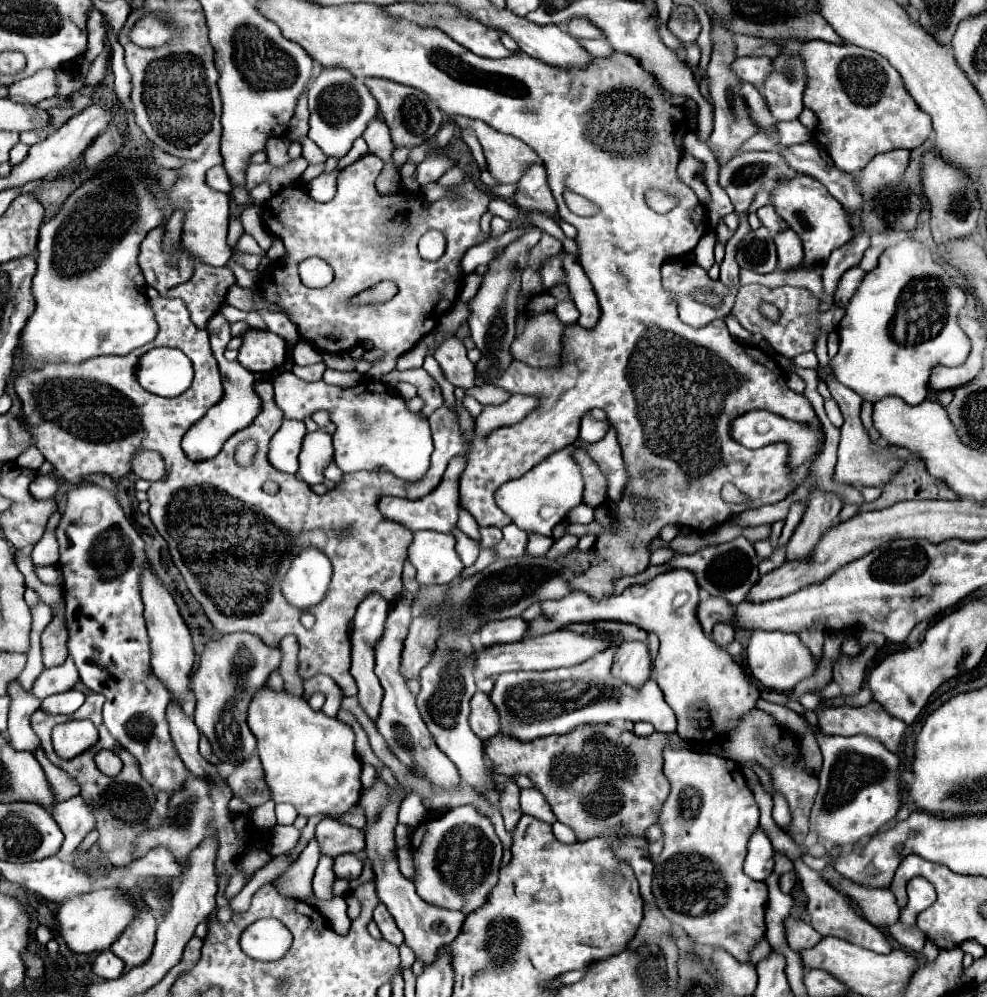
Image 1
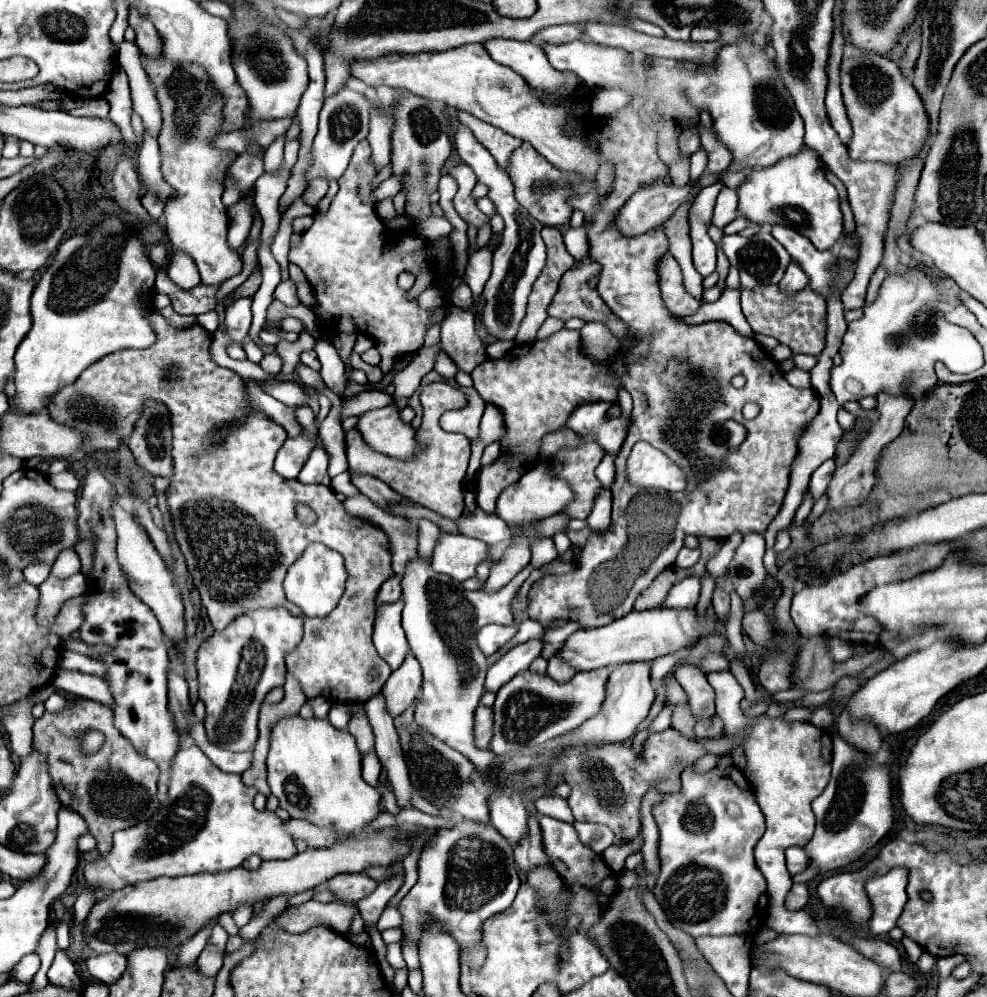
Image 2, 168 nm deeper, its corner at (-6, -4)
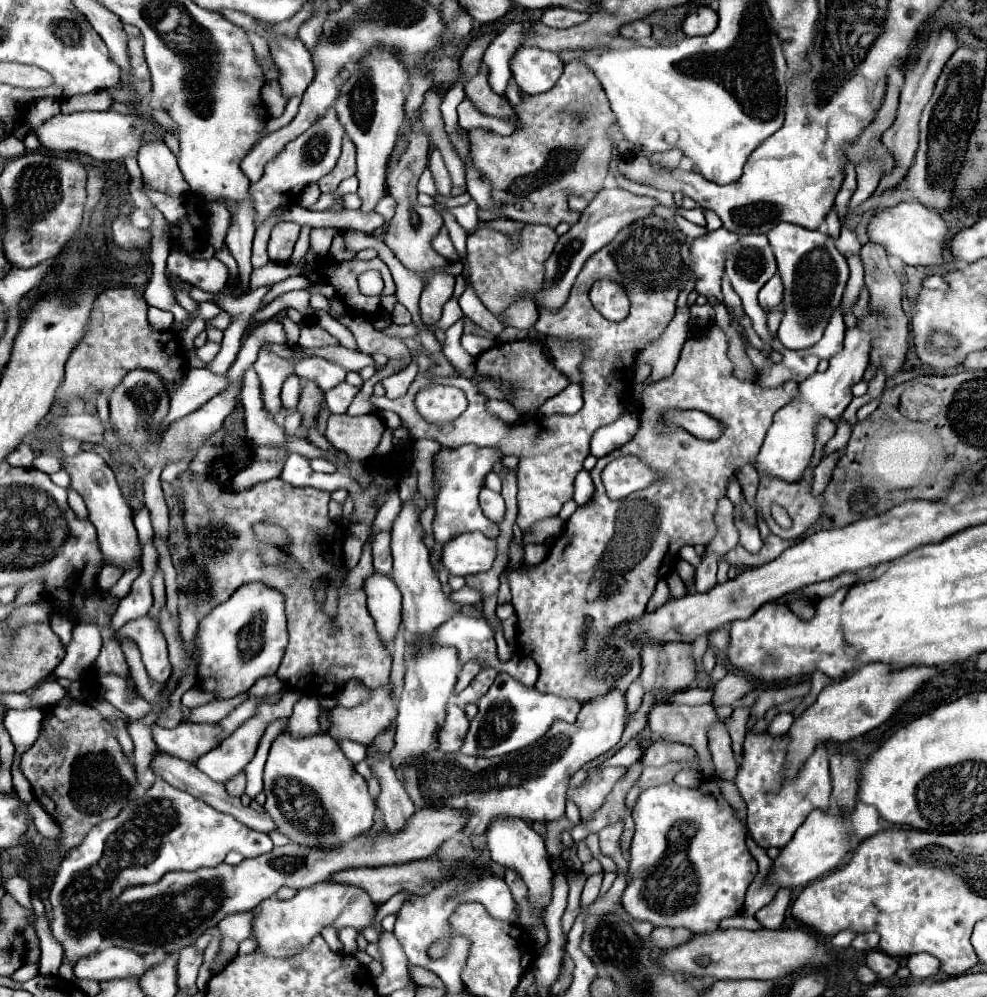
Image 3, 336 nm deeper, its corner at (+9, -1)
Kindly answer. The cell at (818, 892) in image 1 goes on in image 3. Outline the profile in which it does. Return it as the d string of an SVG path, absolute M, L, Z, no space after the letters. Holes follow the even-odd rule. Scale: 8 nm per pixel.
M871 950L865 958L865 964L879 976L879 980L885 980L889 976L893 976L899 968L899 962L897 958L881 952L881 950Z

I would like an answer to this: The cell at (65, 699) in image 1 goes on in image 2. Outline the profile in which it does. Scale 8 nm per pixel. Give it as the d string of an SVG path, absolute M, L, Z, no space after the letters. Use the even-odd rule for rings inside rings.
M52 693L46 701L44 701L44 707L46 707L46 711L50 711L50 713L54 713L54 711L62 711L64 707L68 707L70 705L70 701L66 701L62 695L58 695L58 693Z

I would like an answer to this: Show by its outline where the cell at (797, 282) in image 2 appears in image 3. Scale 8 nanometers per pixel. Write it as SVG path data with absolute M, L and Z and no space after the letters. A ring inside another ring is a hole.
M775 274L759 292L759 304L761 308L771 308L781 304L783 300L783 282L779 278L779 274Z

